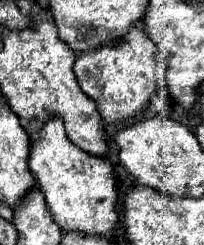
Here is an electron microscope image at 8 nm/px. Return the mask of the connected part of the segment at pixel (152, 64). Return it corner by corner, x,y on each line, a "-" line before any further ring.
134,25
130,35
114,45
104,45
102,49
80,53
74,63
74,73
82,91
96,101
98,111
108,123
122,123
138,113
142,113
160,81
164,79
164,65
156,61
156,45
144,33
142,25

